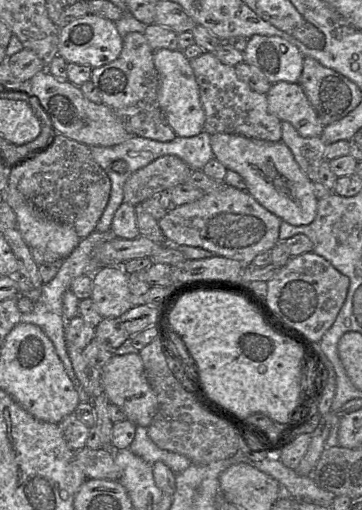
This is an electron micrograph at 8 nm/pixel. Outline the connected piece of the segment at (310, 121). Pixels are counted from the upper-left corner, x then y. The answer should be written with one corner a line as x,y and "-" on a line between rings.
279,81
267,95
269,111
280,121
289,122
302,137
320,137
324,125
299,83

